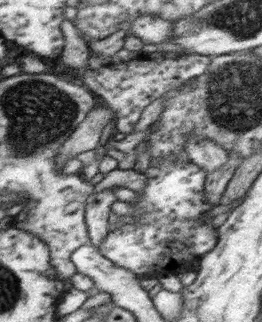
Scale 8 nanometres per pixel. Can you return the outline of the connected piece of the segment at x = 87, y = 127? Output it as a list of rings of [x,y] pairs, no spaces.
[[[98,98],[98,106],[92,109],[86,119],[76,128],[72,136],[60,149],[57,165],[64,168],[66,160],[70,157],[78,157],[81,153],[94,150],[100,145],[100,137],[104,129],[118,118],[116,110],[109,107],[108,103],[102,98]]]

